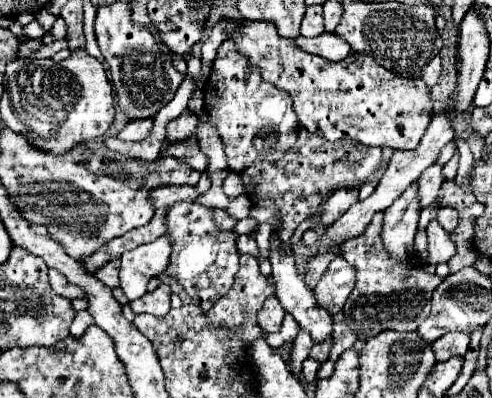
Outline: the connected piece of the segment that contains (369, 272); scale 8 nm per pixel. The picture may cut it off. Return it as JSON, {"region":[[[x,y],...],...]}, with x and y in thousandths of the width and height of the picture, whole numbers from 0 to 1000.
{"region":[[[766,533],[742,578],[738,593],[697,613],[697,648],[726,678],[726,709],[713,744],[701,759],[697,789],[701,809],[734,854],[750,854],[766,844],[774,829],[807,829],[807,834],[843,834],[848,819],[876,784],[876,739],[900,709],[888,688],[864,678],[864,658],[848,643],[831,648],[831,658],[799,658],[791,633],[774,608],[774,558],[778,533]]]}

